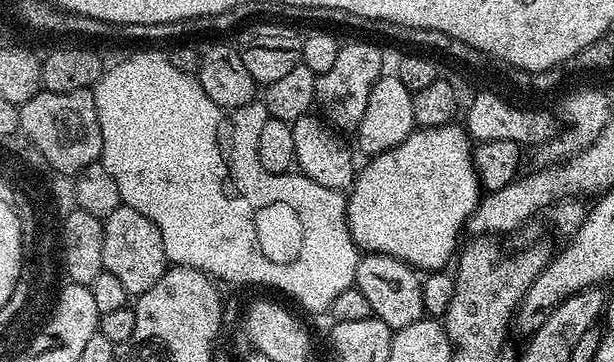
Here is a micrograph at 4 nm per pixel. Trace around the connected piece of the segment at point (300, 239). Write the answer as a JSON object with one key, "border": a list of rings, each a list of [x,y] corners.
{"border":[[[139,51],[121,60],[116,67],[108,66],[93,90],[103,138],[103,167],[117,183],[122,206],[137,209],[141,217],[149,217],[149,221],[157,225],[168,264],[204,271],[216,281],[224,279],[227,283],[260,283],[263,287],[276,287],[292,295],[307,311],[326,312],[333,301],[337,301],[340,293],[345,293],[345,289],[353,286],[361,252],[347,228],[347,200],[344,192],[325,189],[325,185],[317,185],[317,181],[309,181],[309,177],[301,173],[274,175],[265,170],[261,161],[255,163],[259,156],[259,140],[255,138],[255,101],[248,103],[245,109],[217,106],[209,101],[209,97],[205,97],[205,89],[201,89],[198,78],[192,72],[177,69],[177,65],[173,65],[170,58],[159,51]]]}

